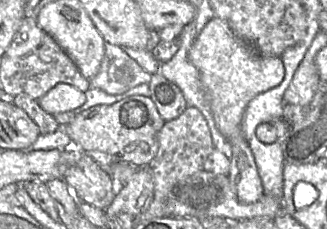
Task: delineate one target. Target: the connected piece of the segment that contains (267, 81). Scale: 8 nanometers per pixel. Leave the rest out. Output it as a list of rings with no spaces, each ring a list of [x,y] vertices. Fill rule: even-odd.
[[[222,19],[210,20],[195,38],[188,55],[198,71],[207,95],[216,127],[232,148],[229,180],[240,202],[251,204],[264,193],[255,159],[243,134],[242,120],[250,101],[257,95],[278,86],[284,79],[284,64],[280,57],[265,57],[253,45],[238,37]]]

